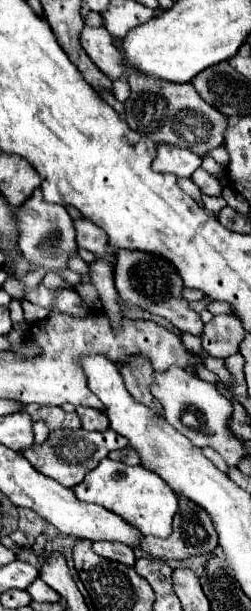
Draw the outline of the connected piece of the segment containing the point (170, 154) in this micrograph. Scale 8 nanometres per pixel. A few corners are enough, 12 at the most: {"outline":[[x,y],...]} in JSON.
{"outline":[[161,143],[153,169],[191,177],[201,157]]}

